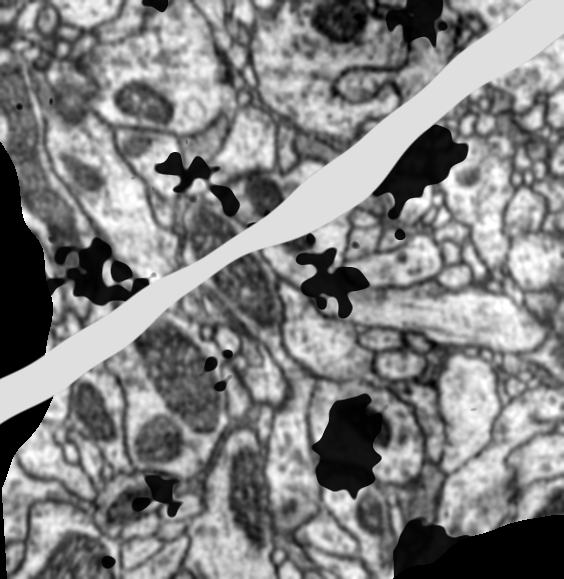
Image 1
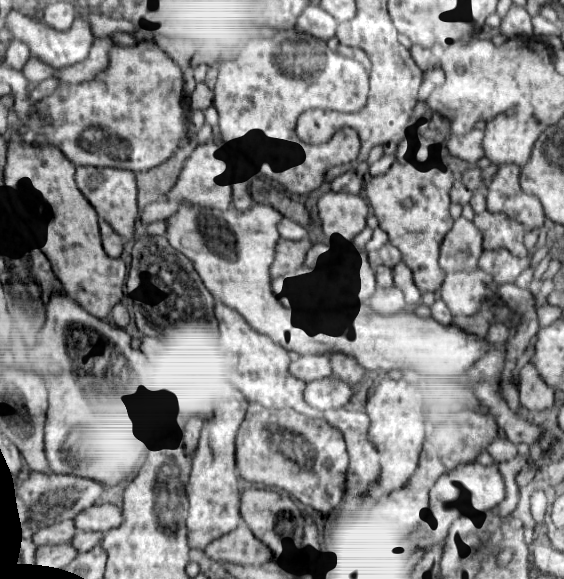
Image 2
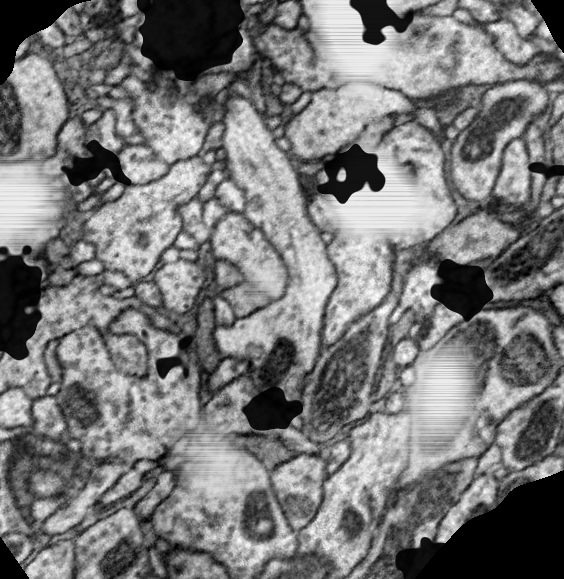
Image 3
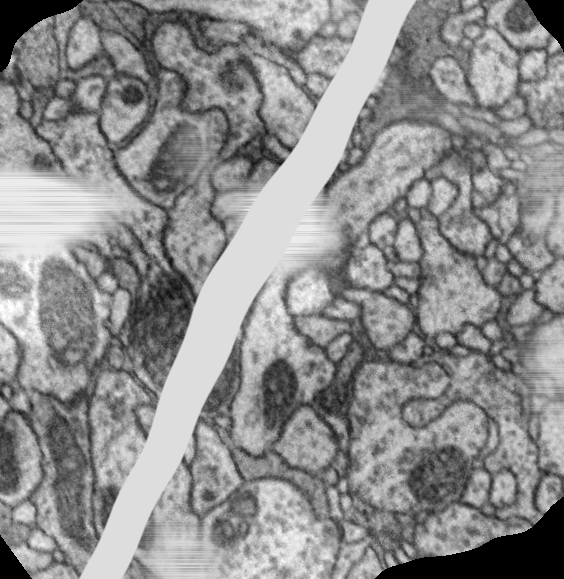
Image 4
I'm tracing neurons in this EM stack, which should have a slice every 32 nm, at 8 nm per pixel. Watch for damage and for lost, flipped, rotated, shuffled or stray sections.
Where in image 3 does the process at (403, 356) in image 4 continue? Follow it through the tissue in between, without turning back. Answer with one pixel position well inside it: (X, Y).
(149, 292)

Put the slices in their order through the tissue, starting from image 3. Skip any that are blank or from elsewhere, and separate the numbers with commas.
3, 1, 2, 4

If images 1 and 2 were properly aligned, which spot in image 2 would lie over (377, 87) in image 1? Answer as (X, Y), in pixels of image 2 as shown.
(335, 130)

